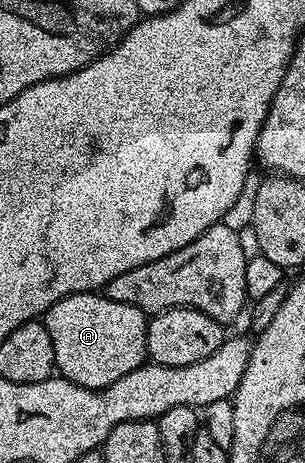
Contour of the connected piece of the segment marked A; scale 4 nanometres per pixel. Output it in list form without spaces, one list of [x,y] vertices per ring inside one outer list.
[[[82,292],[69,298],[61,298],[53,307],[44,312],[42,324],[47,327],[47,338],[53,342],[55,367],[64,380],[71,380],[77,386],[86,388],[104,388],[140,368],[148,359],[147,355],[147,321],[148,313],[137,306],[125,302],[113,302],[106,294],[99,292]]]

